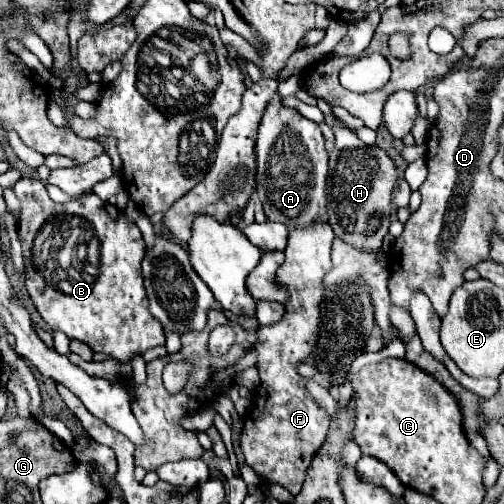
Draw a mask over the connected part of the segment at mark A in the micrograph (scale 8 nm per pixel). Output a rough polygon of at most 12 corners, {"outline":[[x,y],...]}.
{"outline":[[275,93],[259,123],[269,221],[327,219],[319,125]]}

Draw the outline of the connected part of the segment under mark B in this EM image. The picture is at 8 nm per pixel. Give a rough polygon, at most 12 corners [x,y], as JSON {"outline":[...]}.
{"outline":[[19,179],[27,291],[117,361],[165,345],[145,241],[95,193]]}

